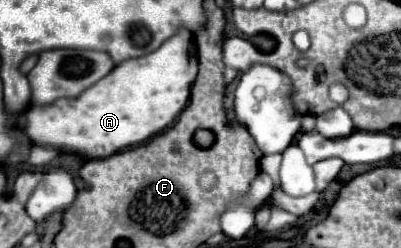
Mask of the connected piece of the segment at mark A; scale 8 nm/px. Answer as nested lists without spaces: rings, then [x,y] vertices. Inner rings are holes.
[[[183,28],[177,30],[177,34],[173,34],[169,40],[165,40],[155,52],[141,58],[125,60],[119,66],[115,66],[113,72],[107,74],[107,78],[101,78],[95,86],[79,94],[79,98],[57,100],[55,106],[47,106],[47,110],[43,110],[43,107],[30,107],[26,114],[25,133],[33,142],[61,146],[65,152],[75,152],[87,158],[111,156],[121,148],[149,140],[151,136],[163,132],[169,124],[173,124],[189,100],[189,90],[195,76],[197,46],[193,34],[187,28]]]

